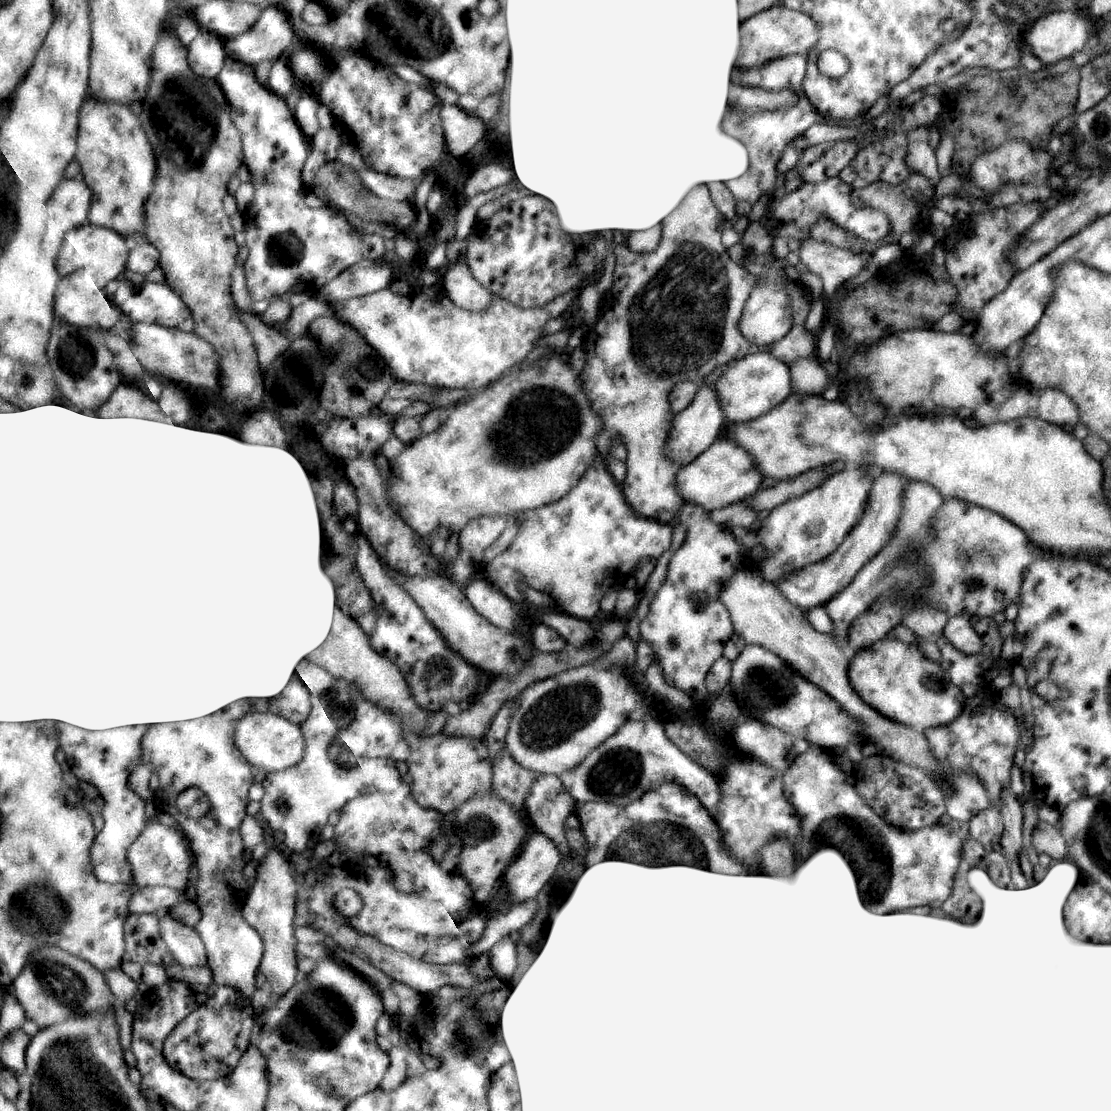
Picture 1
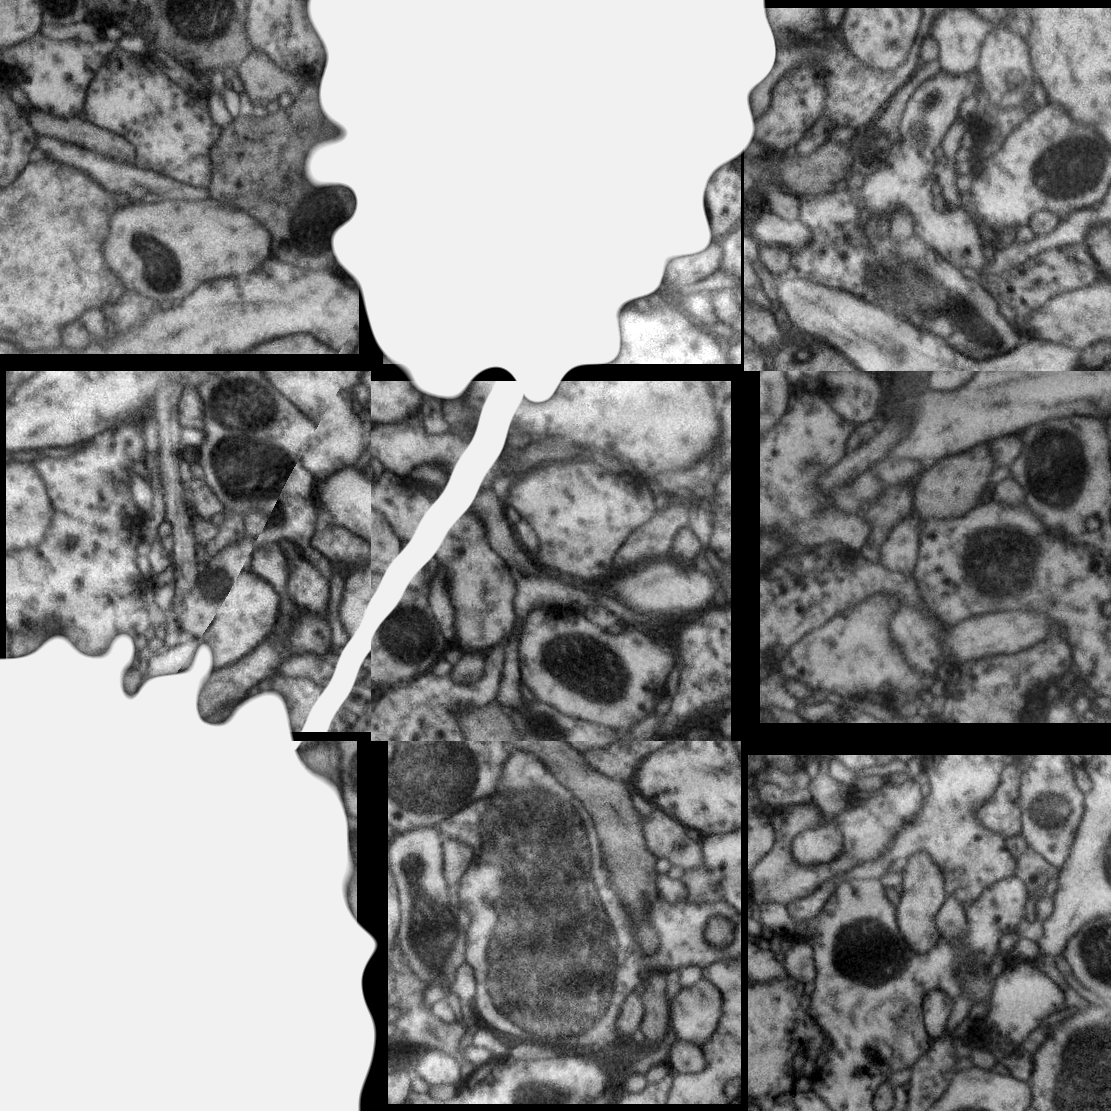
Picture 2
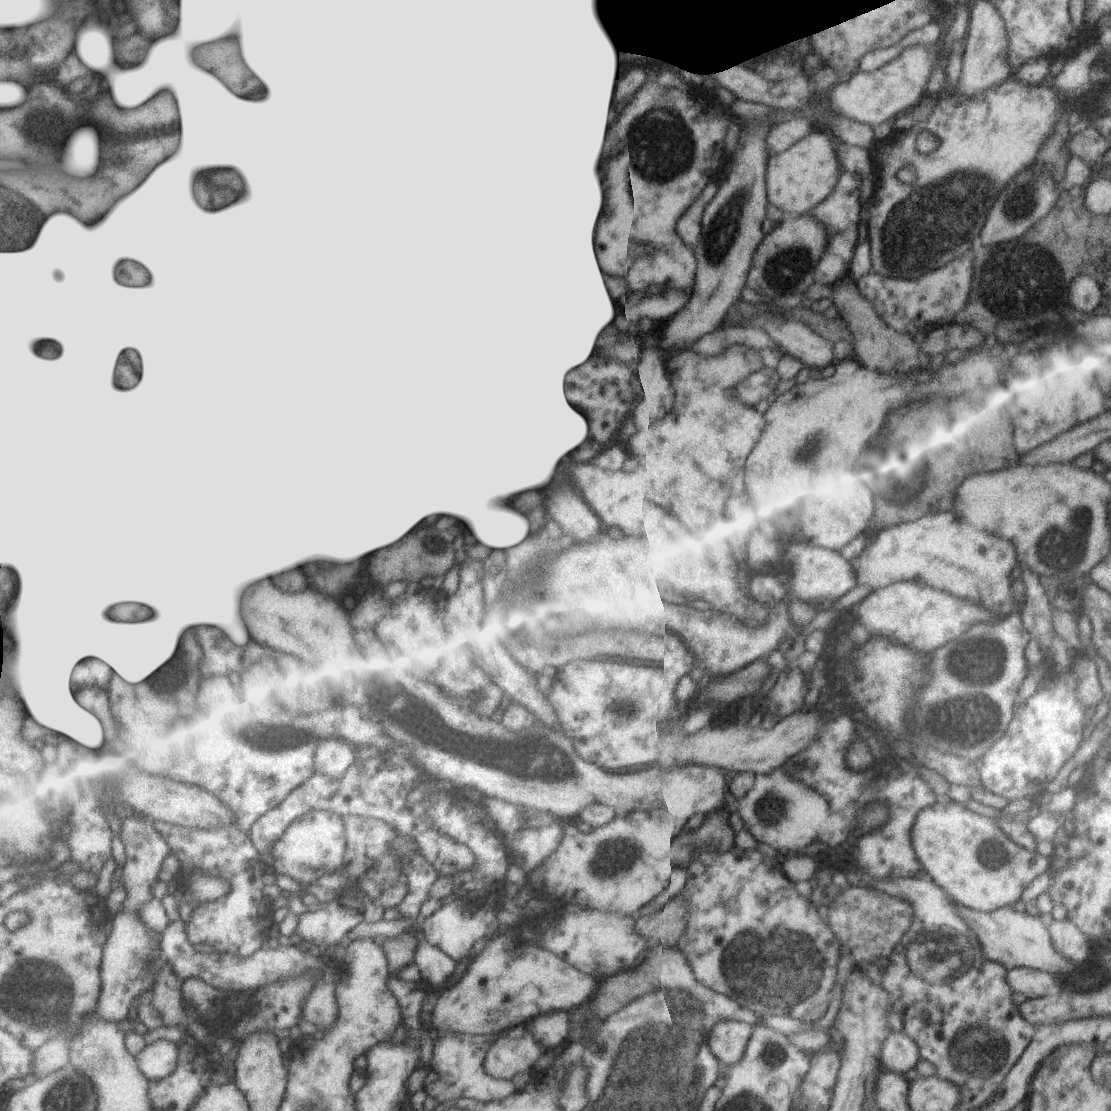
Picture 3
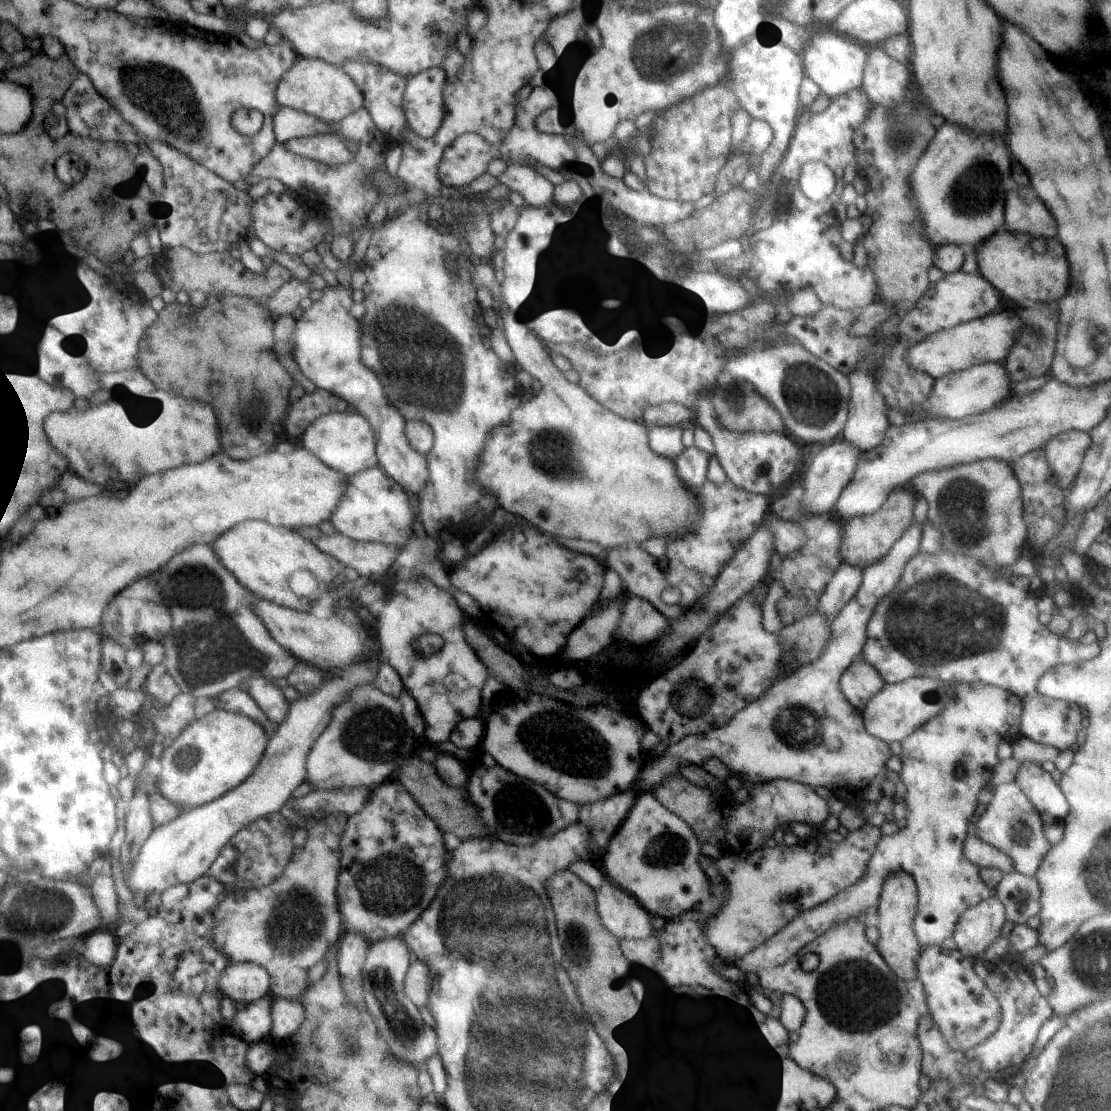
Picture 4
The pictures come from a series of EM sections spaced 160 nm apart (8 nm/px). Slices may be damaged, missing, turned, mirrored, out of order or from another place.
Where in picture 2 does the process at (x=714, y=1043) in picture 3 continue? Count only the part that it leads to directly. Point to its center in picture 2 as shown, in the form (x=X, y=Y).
(x=457, y=855)

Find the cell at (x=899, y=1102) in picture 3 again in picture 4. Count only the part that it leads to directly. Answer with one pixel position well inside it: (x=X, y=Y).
(x=287, y=1016)

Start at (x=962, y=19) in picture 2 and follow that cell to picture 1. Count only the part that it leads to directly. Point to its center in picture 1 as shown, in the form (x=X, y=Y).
(x=266, y=43)

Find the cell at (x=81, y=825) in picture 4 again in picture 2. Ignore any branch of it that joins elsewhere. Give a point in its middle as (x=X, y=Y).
(x=86, y=575)

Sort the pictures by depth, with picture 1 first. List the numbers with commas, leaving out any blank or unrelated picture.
1, 4, 2, 3

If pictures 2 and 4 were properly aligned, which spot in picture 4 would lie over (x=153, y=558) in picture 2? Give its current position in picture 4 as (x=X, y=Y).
(x=112, y=748)

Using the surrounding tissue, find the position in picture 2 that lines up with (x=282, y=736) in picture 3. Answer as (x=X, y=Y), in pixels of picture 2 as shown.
(x=948, y=549)

